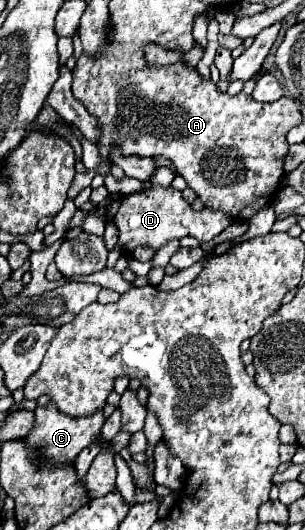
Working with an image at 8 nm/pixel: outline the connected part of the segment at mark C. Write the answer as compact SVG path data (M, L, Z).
M49 403L47 407L37 407L35 415L37 415L37 421L25 439L27 445L31 449L37 449L39 453L43 453L47 459L51 459L55 463L63 463L63 465L73 463L73 459L81 453L81 449L85 449L93 443L95 435L101 431L101 427L105 423L105 417L101 411L97 411L97 415L75 419L75 417L65 417L53 403Z

